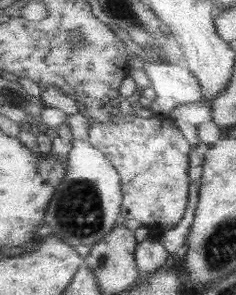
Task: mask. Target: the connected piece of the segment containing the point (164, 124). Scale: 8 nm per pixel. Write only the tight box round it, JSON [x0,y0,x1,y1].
[89,114,194,237]

